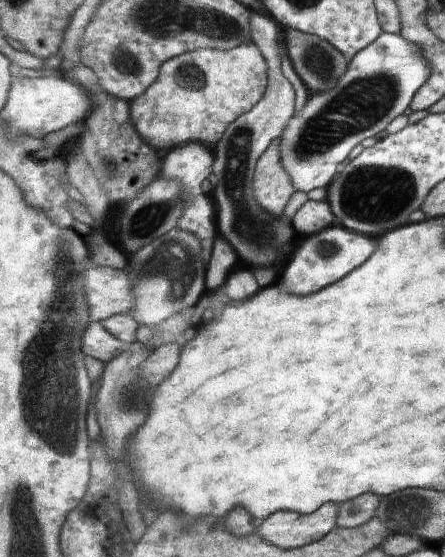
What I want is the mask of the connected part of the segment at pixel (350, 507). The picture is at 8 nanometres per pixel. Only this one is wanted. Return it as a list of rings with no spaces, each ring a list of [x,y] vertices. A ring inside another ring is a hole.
[[[361,495],[339,505],[337,526],[356,528],[374,517],[380,497],[379,495]]]

